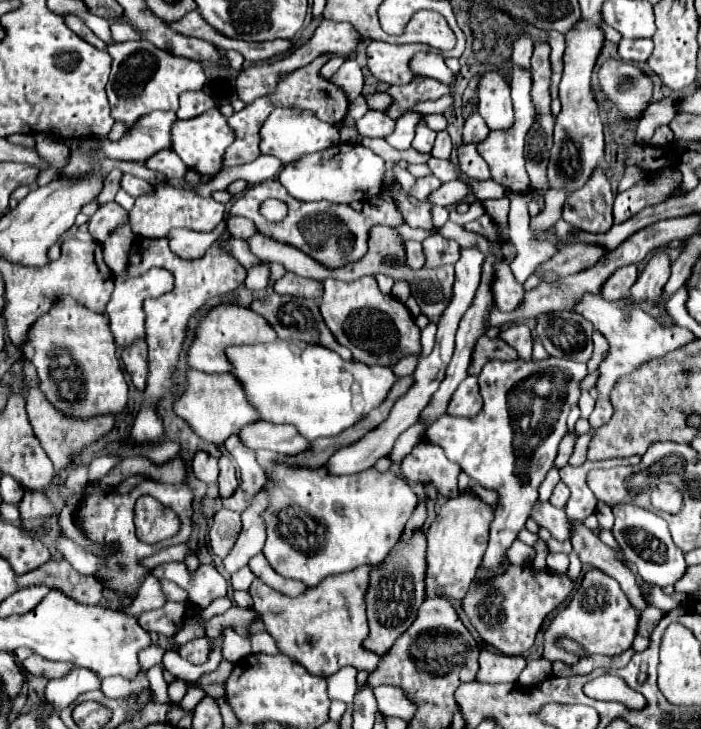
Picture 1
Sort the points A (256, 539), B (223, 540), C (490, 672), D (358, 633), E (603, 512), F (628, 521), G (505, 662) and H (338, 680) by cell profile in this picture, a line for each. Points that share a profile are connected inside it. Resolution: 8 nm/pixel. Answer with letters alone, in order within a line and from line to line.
A
B
C G
D
E
F
H

